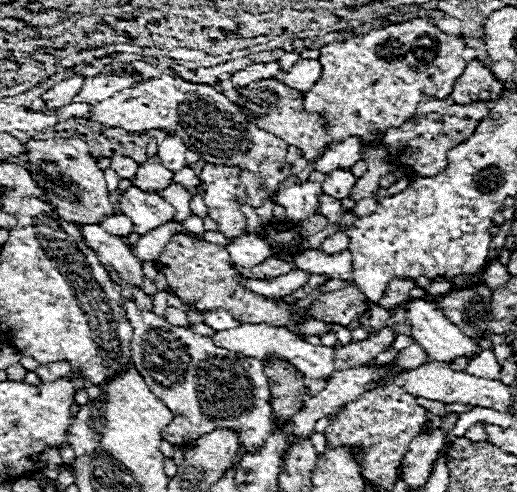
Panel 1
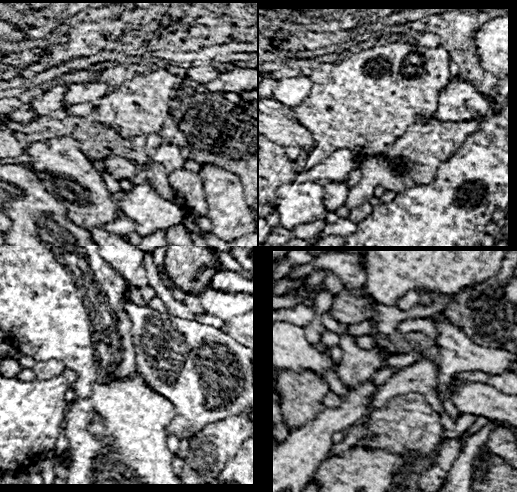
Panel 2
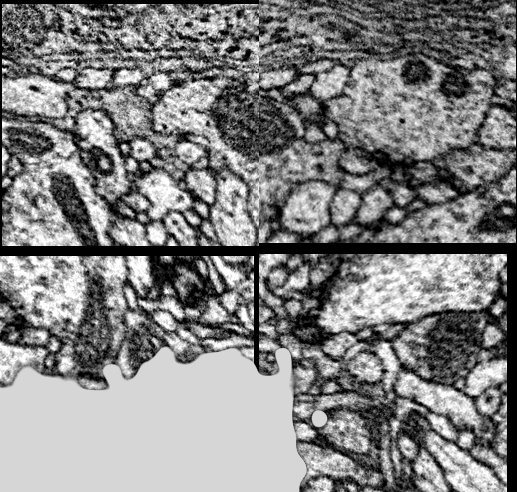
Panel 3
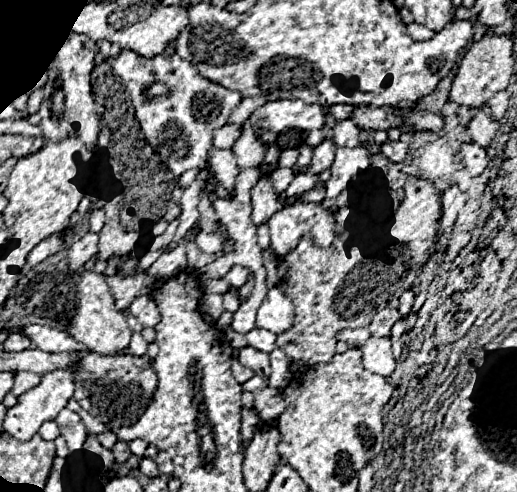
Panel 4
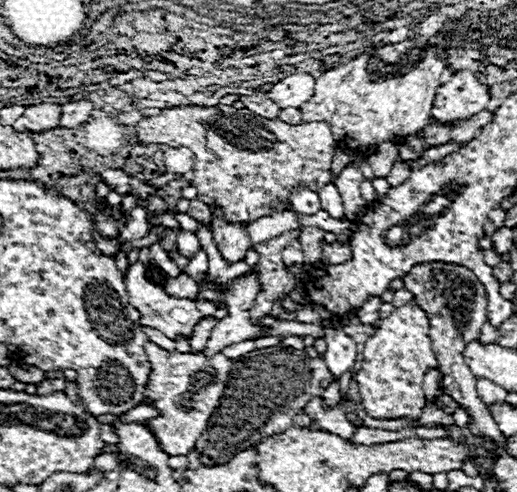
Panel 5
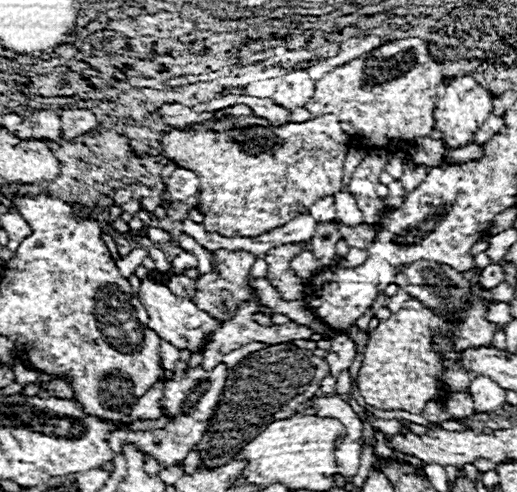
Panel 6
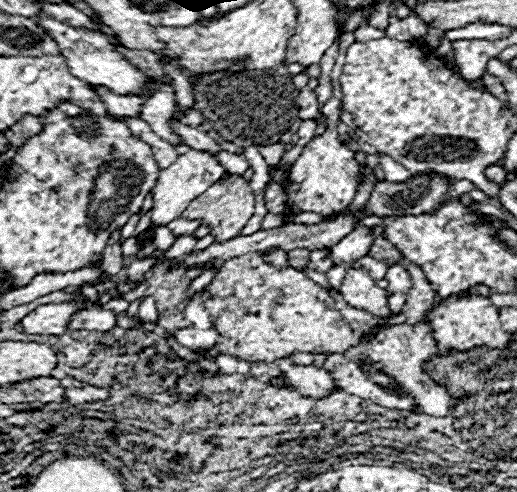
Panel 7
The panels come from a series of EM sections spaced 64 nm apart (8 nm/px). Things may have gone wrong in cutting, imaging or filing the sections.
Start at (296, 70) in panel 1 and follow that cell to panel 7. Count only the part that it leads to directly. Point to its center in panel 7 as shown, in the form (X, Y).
(314, 382)

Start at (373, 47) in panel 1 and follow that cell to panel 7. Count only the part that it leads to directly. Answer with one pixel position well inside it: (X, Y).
(388, 369)

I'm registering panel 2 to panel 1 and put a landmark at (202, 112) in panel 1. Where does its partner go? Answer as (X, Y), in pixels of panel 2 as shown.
(195, 110)

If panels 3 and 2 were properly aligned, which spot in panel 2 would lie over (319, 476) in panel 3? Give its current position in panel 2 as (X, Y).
(395, 478)

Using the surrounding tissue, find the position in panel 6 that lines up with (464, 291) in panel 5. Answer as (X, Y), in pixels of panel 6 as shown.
(455, 291)

